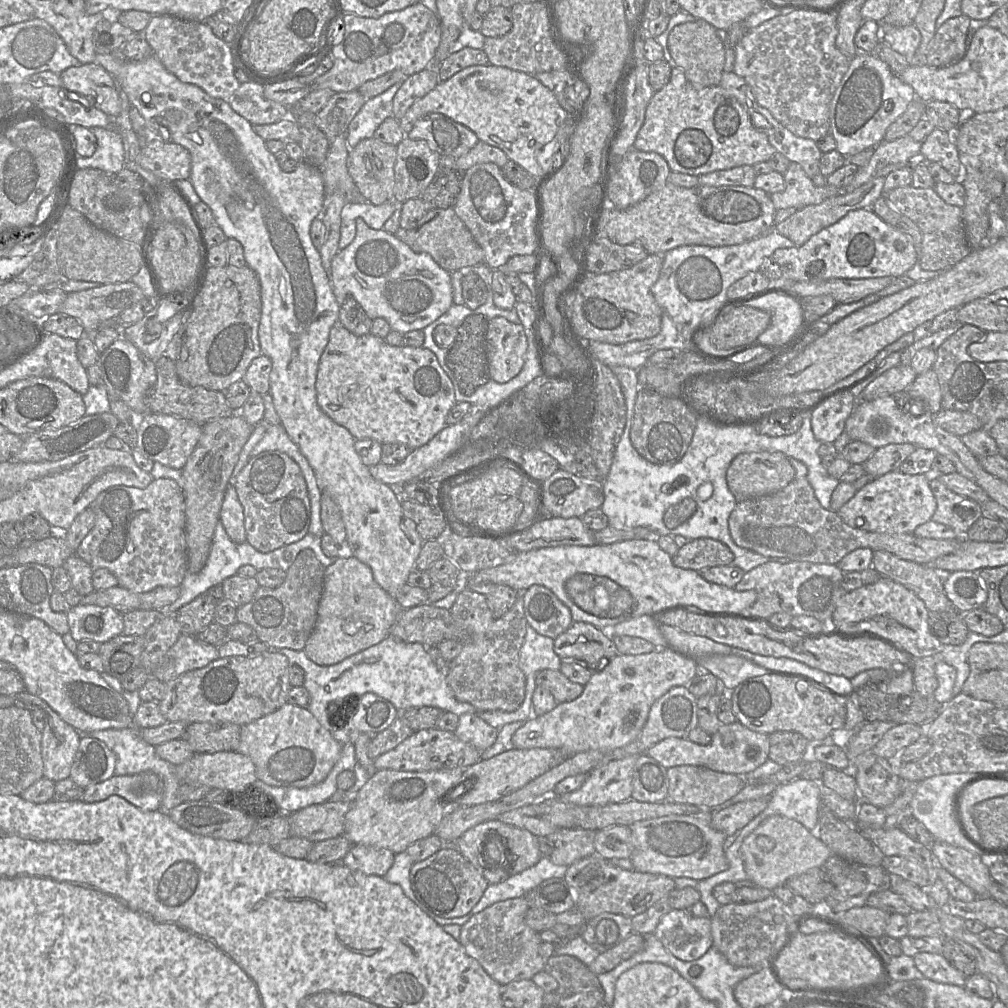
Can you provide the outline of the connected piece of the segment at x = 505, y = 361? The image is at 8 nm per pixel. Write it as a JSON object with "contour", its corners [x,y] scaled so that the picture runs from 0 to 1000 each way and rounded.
{"contour":[[[500,314],[484,318],[482,352],[485,373],[493,380],[501,380],[517,368],[524,337],[517,321],[505,319]]]}

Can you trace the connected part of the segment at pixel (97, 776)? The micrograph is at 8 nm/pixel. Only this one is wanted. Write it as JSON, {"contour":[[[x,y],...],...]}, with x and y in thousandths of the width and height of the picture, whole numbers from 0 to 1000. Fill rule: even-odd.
{"contour":[[[84,729],[79,733],[68,771],[84,783],[114,769],[115,756],[115,748],[102,735]]]}

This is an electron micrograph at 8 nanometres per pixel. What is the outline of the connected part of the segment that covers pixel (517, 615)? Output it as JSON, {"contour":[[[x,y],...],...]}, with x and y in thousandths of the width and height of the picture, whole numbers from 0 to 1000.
{"contour":[[[463,572],[453,582],[453,591],[447,603],[450,616],[466,627],[466,637],[459,639],[456,648],[444,658],[443,678],[450,691],[465,697],[473,706],[509,706],[521,691],[522,674],[515,662],[515,648],[524,617],[520,609],[520,588],[512,586],[508,602],[497,612],[491,613],[481,590],[463,582]]]}

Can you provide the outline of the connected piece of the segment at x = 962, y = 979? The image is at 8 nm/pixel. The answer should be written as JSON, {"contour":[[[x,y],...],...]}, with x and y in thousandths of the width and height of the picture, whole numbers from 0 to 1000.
{"contour":[[[913,944],[906,949],[906,953],[909,960],[920,971],[952,979],[957,977],[959,969],[932,945]]]}

